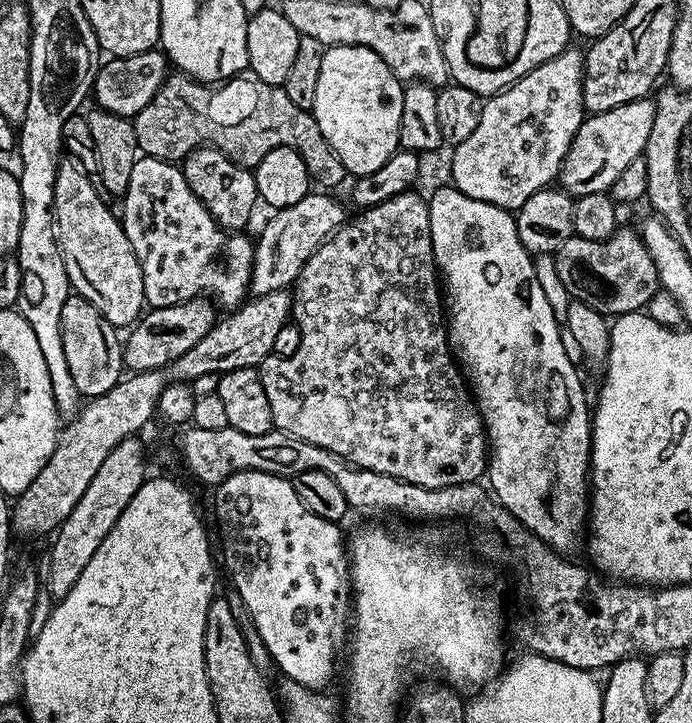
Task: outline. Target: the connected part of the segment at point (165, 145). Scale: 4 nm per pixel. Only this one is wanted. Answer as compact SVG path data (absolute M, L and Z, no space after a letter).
M176 70L169 74L168 77L164 79L164 84L160 87L160 92L158 94L154 94L152 101L147 104L146 107L144 107L144 109L141 110L141 112L132 120L132 125L136 131L136 137L138 138L139 151L145 156L153 156L159 160L183 162L186 157L194 151L194 149L211 146L218 150L222 150L222 154L229 156L238 166L255 170L258 166L258 162L262 162L262 158L266 158L266 154L270 154L270 150L274 150L278 146L290 146L294 150L298 150L298 154L302 154L302 162L306 162L306 170L308 171L309 177L311 177L315 183L317 180L317 182L321 184L317 184L321 189L336 190L332 188L338 187L339 184L346 179L346 173L342 166L342 162L338 158L338 154L334 154L334 150L328 145L326 138L322 138L322 130L318 130L318 122L313 118L311 111L303 108L302 106L294 106L294 102L290 102L290 98L284 93L284 89L281 85L271 84L270 82L262 82L262 78L258 78L251 74L241 74L232 77L231 80L223 81L222 86L209 91L212 92L209 96L207 96L204 92L207 92L205 85L185 76L183 72Z

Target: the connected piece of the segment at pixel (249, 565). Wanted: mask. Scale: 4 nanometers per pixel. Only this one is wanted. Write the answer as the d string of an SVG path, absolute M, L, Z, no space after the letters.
M239 472L223 480L221 484L215 485L214 492L216 492L216 520L220 523L220 536L224 539L224 564L232 575L231 585L242 594L242 600L249 610L250 618L258 628L262 642L266 642L266 650L270 650L277 669L281 673L284 672L283 675L287 679L302 682L302 686L307 688L327 689L329 687L327 684L336 676L336 663L339 660L341 663L349 647L350 617L354 612L353 605L350 603L350 552L345 541L344 544L340 541L341 525L326 518L318 518L318 514L306 510L302 498L298 498L295 483L282 476L265 472Z

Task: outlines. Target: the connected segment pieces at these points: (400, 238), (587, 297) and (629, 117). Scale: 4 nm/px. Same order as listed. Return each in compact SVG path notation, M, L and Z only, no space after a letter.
M409 190L394 198L386 198L386 202L378 202L378 206L365 208L357 216L360 216L357 220L349 219L341 224L322 246L318 246L318 250L314 250L314 254L310 254L306 266L302 266L291 289L291 319L300 331L298 350L293 356L267 356L258 365L262 386L266 386L266 398L270 401L270 414L275 431L302 438L302 442L314 442L314 446L330 450L330 454L342 458L354 468L374 470L378 474L410 482L414 486L445 488L459 484L475 484L486 472L486 429L466 383L465 373L448 346L448 326L442 311L442 284L438 279L436 259L432 253L428 200L420 197L416 190Z
M617 227L609 240L591 240L573 235L554 253L558 275L562 278L562 286L566 286L572 300L581 300L586 306L604 313L605 317L615 318L627 312L638 312L647 309L648 303L661 291L658 270L654 266L654 258L650 258L650 250L646 250L644 239L635 227Z
M645 98L585 118L578 134L574 134L574 142L570 142L570 150L560 167L559 187L573 198L608 192L614 178L618 178L618 174L622 174L622 170L626 170L626 166L630 166L634 158L643 156L650 130L654 126L655 113L655 103Z

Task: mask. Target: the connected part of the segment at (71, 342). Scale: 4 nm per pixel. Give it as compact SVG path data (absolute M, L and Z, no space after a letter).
M70 294L62 306L62 346L66 350L66 363L70 365L70 375L74 377L74 386L78 386L81 397L91 398L98 394L106 394L122 378L125 371L124 349L122 340L117 329L112 327L110 322L90 303L85 296L79 294Z

